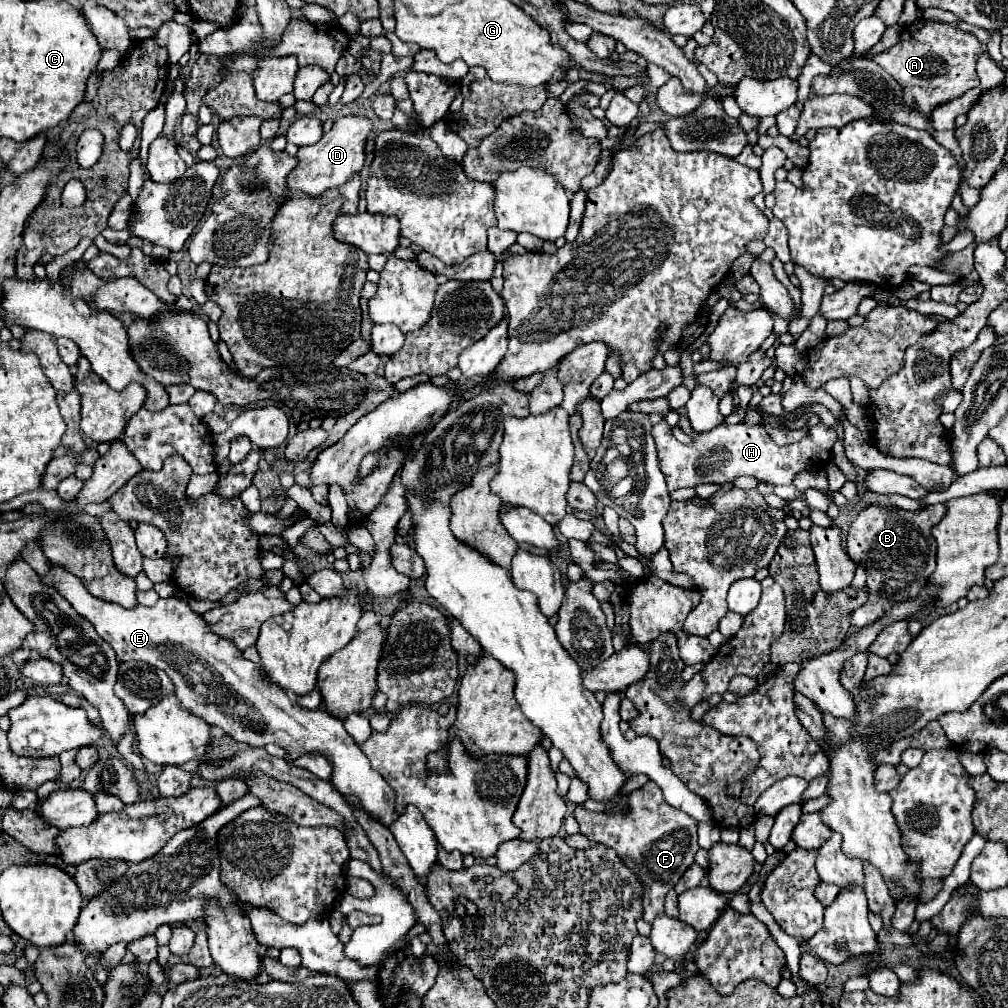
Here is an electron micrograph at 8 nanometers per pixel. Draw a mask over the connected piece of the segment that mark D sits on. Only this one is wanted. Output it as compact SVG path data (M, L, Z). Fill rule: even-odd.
M342 116L342 118L334 120L332 130L328 134L324 134L322 140L318 140L316 144L302 146L298 150L298 154L296 154L298 166L294 168L294 172L290 174L290 180L288 180L288 196L292 196L294 192L306 192L310 196L320 196L328 188L338 188L350 176L358 174L366 160L364 146L366 146L366 140L368 140L372 128L374 128L372 120L368 120L364 116Z

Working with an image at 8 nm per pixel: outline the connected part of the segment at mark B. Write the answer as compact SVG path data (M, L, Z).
M944 504L926 506L916 512L886 512L880 506L868 506L862 510L848 530L848 554L856 564L864 564L868 572L868 602L854 610L852 626L864 628L878 620L878 616L890 606L914 598L920 588L928 582L936 568L936 542L932 540L932 526L938 524L944 516Z

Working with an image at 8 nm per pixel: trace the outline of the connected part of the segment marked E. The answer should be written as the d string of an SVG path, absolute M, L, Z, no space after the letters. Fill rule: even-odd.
M52 562L40 580L44 586L54 588L66 598L80 616L92 622L96 632L116 650L118 660L142 660L164 670L174 682L174 694L184 710L200 716L210 726L220 726L234 740L256 748L278 744L290 754L290 758L308 752L324 754L334 764L330 782L342 796L358 796L362 806L372 816L380 818L384 826L390 826L398 818L394 812L394 790L378 772L372 772L366 754L344 730L342 720L330 716L322 708L314 712L304 710L296 702L290 702L290 696L276 684L264 684L258 666L248 662L230 640L214 636L214 632L202 624L202 616L186 602L172 596L168 600L158 600L154 606L122 608L94 598L78 576Z

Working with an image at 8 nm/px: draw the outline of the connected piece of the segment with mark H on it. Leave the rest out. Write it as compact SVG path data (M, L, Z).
M666 420L654 424L652 436L658 446L658 460L660 470L666 478L668 490L678 488L692 488L696 484L712 482L712 484L728 484L738 476L754 476L760 482L768 484L792 484L794 476L804 470L814 470L824 466L832 456L832 446L836 442L836 430L832 426L826 426L818 422L814 428L810 428L808 436L804 436L800 442L788 444L788 446L776 446L772 438L766 434L764 426L750 426L750 424L734 424L726 426L720 424L712 432L698 434L694 444L686 446L678 442L672 434L672 428Z

